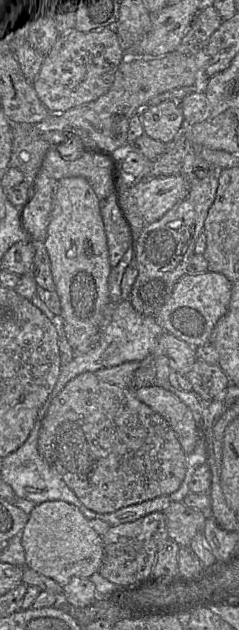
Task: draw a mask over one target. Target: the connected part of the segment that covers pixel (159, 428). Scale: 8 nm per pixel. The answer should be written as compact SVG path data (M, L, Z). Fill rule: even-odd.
M93 372L71 379L52 400L38 436L40 456L90 510L112 513L159 496L169 496L186 474L186 454L166 420L135 396L135 389L99 380Z

